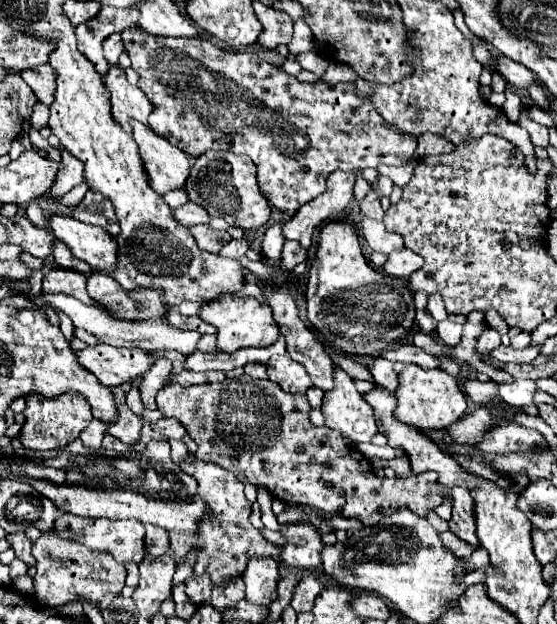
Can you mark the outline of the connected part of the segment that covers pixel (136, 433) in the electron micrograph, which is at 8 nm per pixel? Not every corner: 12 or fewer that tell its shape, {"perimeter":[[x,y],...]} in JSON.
{"perimeter":[[120,387],[110,389],[118,403],[118,419],[108,433],[122,443],[140,437],[142,421],[126,405],[126,393]]}

